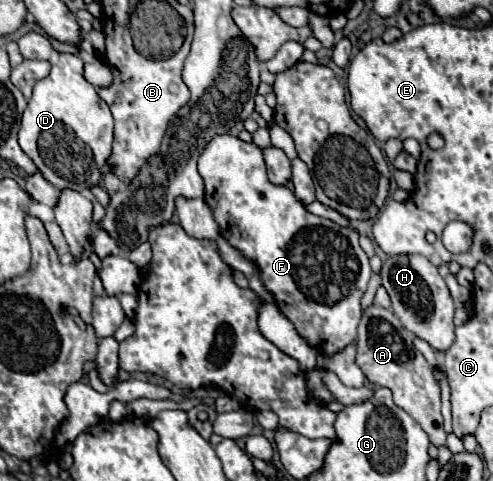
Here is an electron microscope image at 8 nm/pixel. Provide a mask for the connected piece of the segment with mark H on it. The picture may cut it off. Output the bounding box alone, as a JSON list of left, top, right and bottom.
[381,254,455,352]

